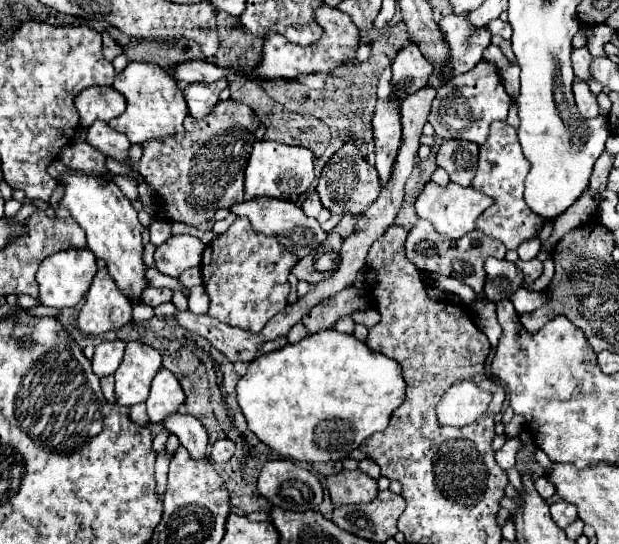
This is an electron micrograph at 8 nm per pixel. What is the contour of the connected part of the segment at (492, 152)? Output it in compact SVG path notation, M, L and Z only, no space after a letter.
M505 121L491 123L491 133L479 151L479 167L473 179L473 187L489 195L495 205L487 209L483 217L479 217L477 229L487 233L489 237L499 239L507 249L517 249L523 241L535 237L543 227L543 221L539 221L539 217L535 217L535 213L531 213L531 209L527 209L527 203L523 201L523 181L527 169L529 161L521 153L517 131Z

